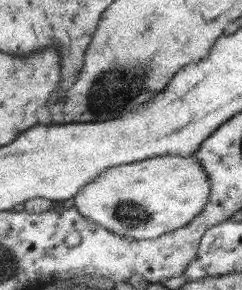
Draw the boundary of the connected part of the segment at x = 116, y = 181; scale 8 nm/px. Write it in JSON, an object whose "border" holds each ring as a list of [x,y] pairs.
{"border":[[[196,155],[189,158],[181,156],[159,156],[137,163],[127,163],[111,167],[87,184],[74,199],[80,212],[103,225],[105,228],[127,237],[139,240],[158,239],[159,237],[183,228],[197,220],[209,204],[213,186],[209,182],[209,172]]]}

